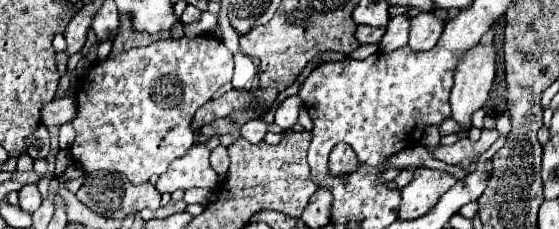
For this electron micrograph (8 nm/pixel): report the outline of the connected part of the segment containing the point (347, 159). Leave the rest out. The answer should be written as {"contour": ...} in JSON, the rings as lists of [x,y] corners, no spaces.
{"contour":[[[346,143],[336,145],[334,153],[332,153],[332,175],[354,173],[356,169],[360,169],[360,159],[356,157],[354,149]]]}

